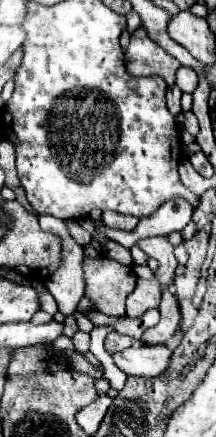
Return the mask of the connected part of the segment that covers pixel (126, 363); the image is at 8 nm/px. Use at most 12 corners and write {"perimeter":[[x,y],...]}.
{"perimeter":[[166,345],[112,353],[126,375],[156,377],[168,367]]}

